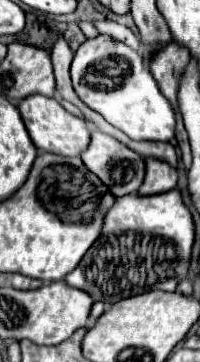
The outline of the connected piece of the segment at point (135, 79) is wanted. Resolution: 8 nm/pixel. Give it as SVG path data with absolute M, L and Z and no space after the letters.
M108 35L88 39L76 51L70 75L78 99L92 111L100 113L110 125L118 127L130 139L170 141L174 137L174 109L158 91L158 83L154 83L144 59L128 45L114 41Z

